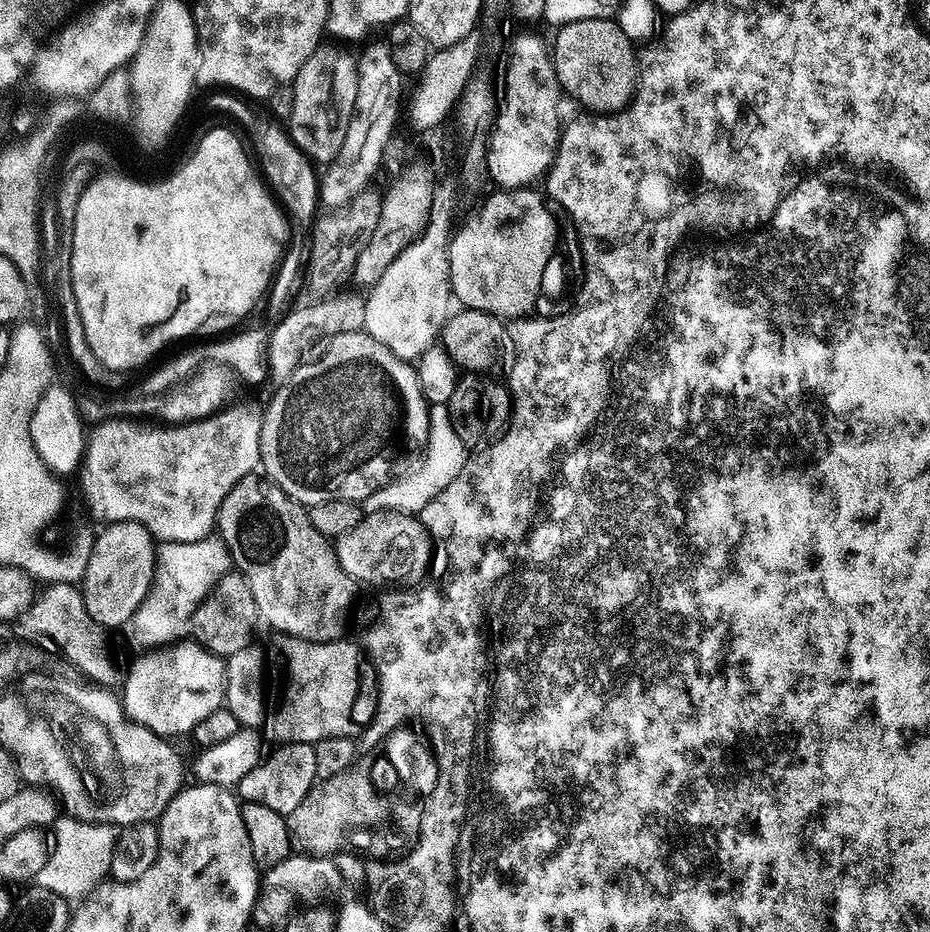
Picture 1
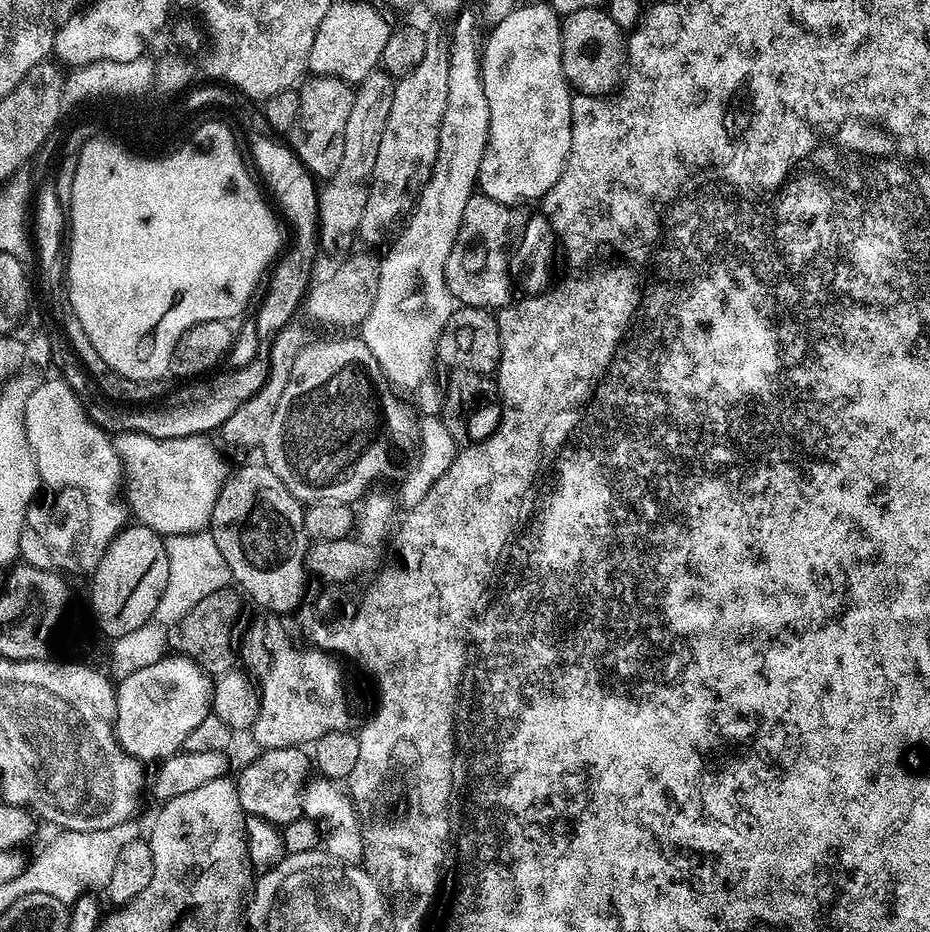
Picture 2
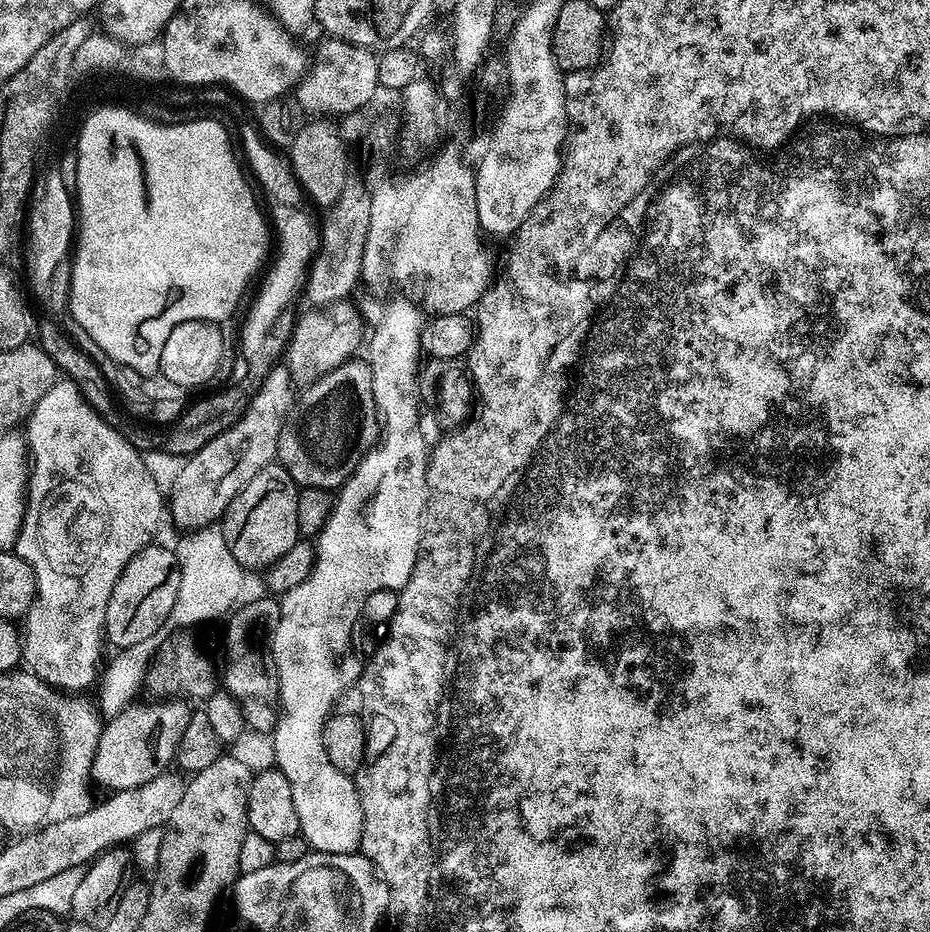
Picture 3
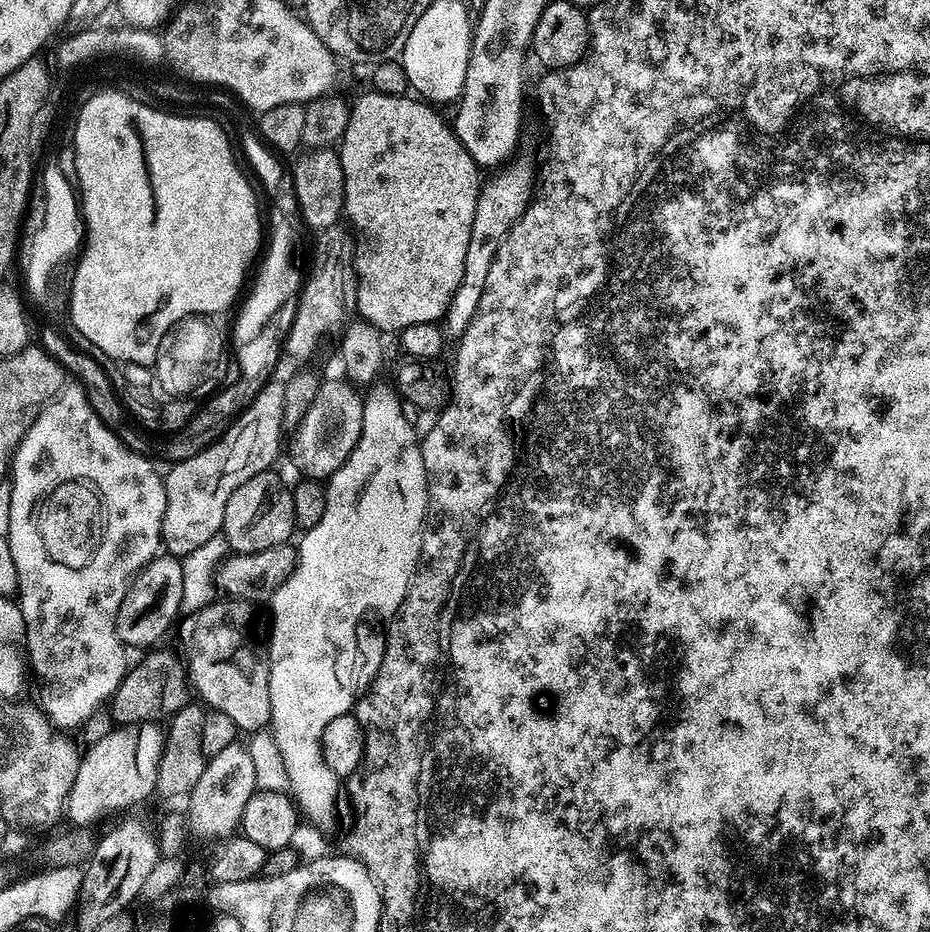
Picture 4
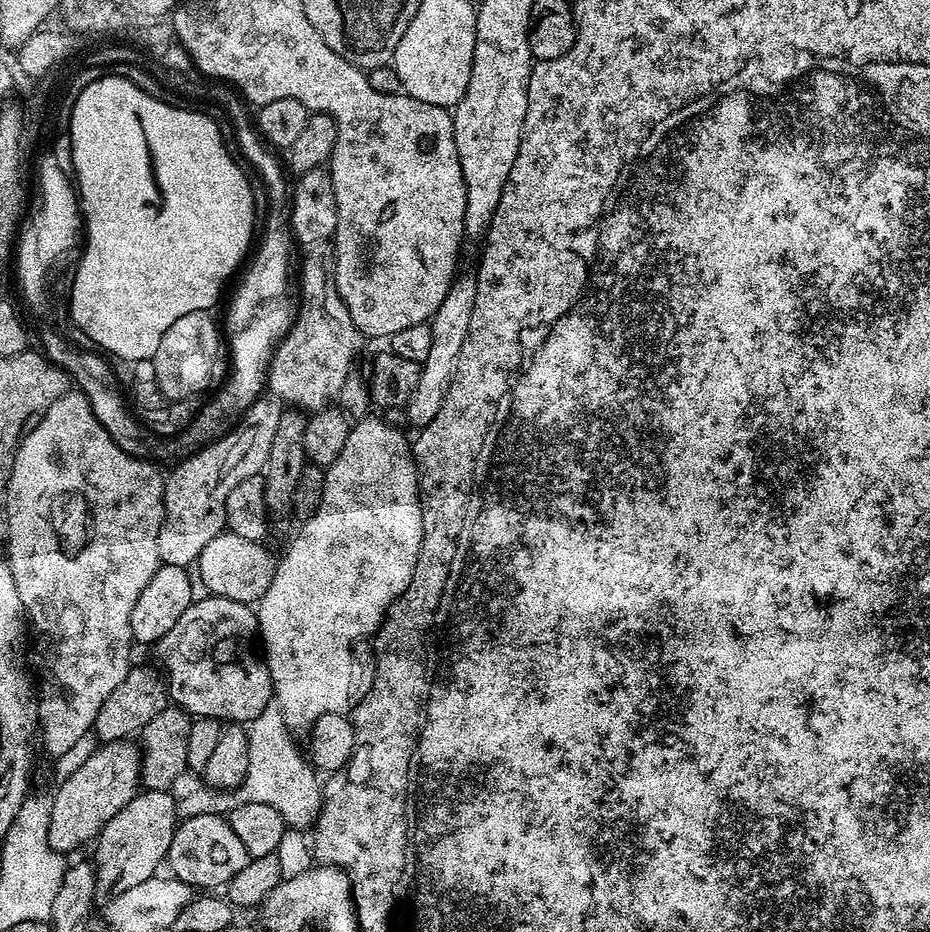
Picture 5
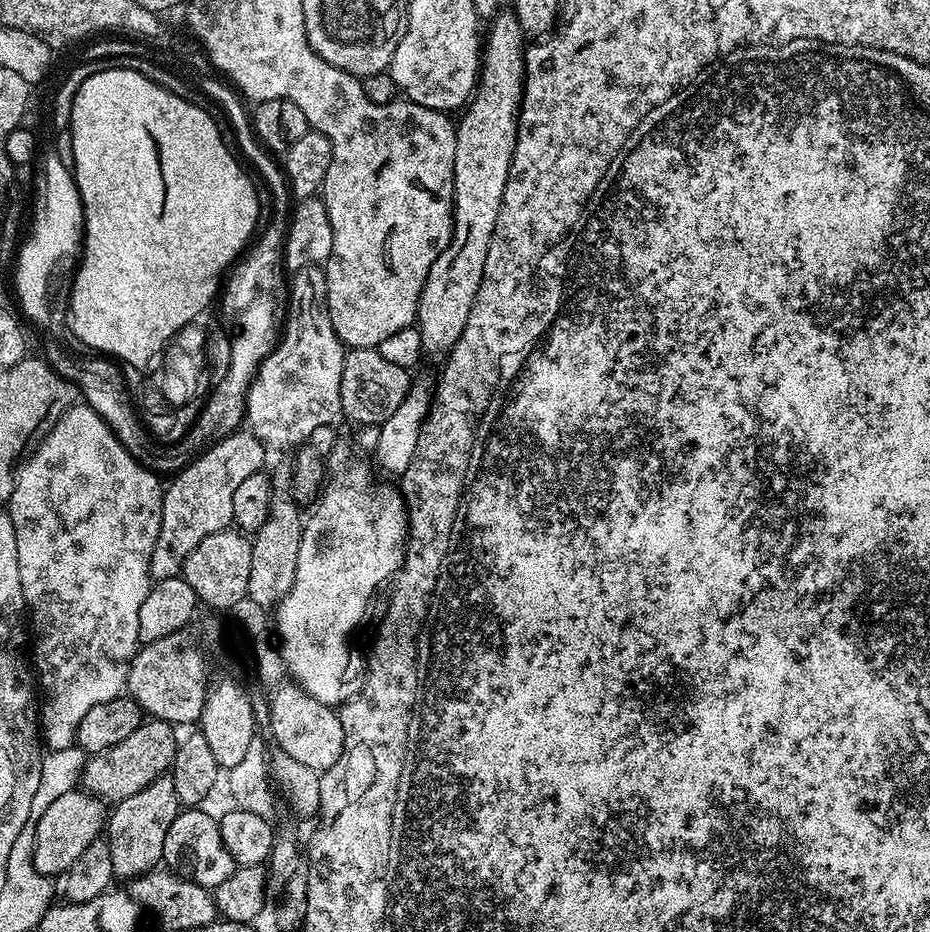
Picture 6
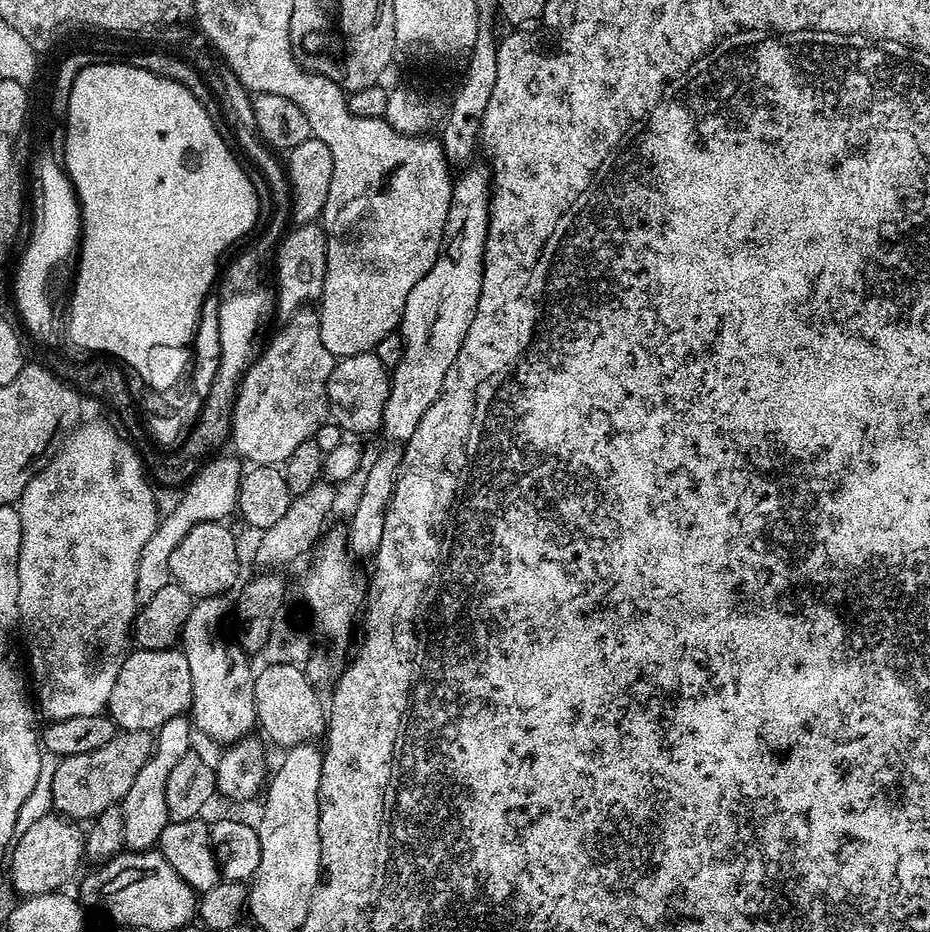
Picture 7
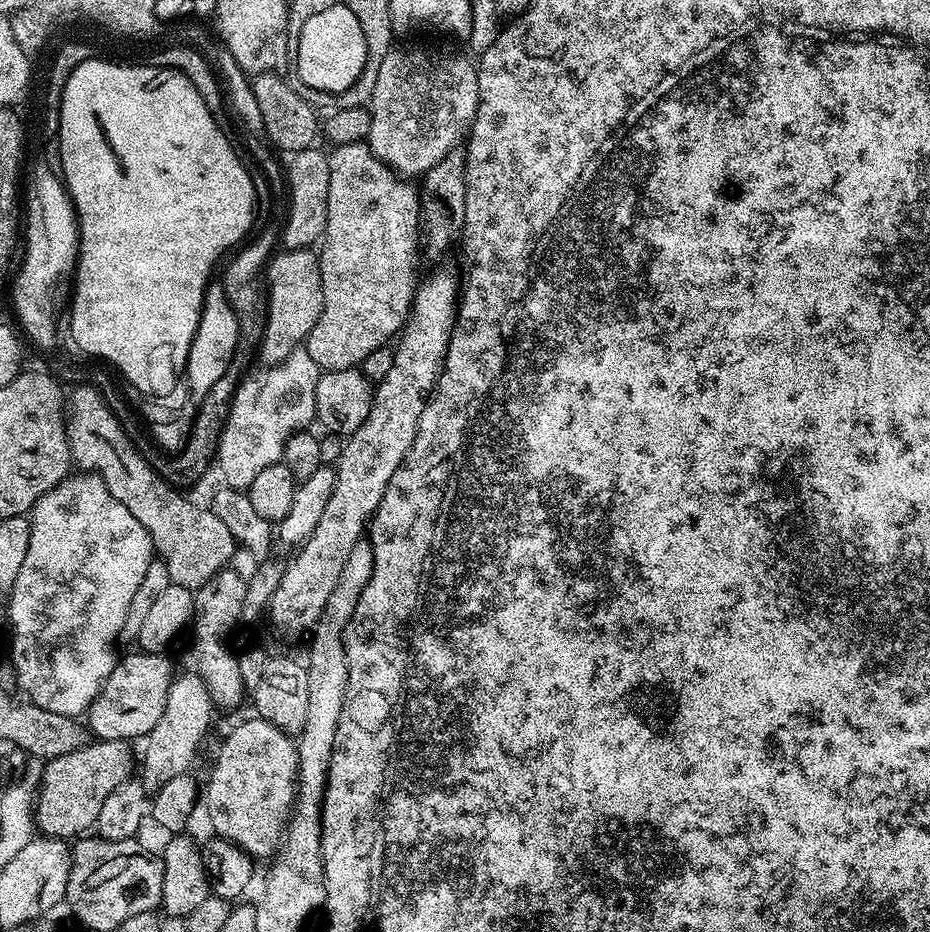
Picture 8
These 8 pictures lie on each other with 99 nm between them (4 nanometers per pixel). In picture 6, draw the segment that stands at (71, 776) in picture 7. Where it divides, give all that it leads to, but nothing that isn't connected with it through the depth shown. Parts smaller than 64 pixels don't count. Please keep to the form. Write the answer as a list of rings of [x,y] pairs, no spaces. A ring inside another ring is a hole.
[[[145,719],[118,746],[110,746],[110,750],[89,755],[84,761],[84,772],[81,773],[79,783],[83,791],[90,796],[115,806],[120,801],[138,794],[138,790],[146,790],[154,778],[165,775],[172,767],[172,760],[176,756],[178,736],[175,736],[173,725],[164,720]]]

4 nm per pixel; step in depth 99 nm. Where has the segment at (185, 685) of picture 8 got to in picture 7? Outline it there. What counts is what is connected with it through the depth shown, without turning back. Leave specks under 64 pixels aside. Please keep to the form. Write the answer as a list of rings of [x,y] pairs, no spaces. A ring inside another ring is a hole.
[[[187,715],[170,718],[170,722],[156,729],[150,758],[146,766],[138,770],[138,778],[134,778],[130,790],[126,790],[118,805],[124,819],[125,849],[143,852],[159,845],[162,830],[170,823],[166,810],[166,782],[170,779],[170,770],[178,766],[178,758],[185,756],[193,747],[192,736],[194,737],[194,728]]]

